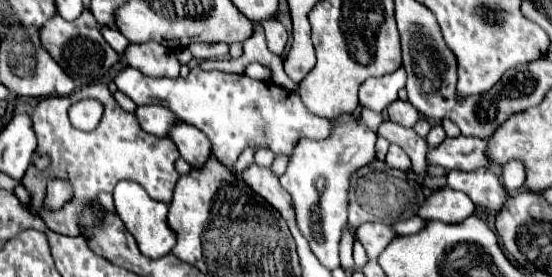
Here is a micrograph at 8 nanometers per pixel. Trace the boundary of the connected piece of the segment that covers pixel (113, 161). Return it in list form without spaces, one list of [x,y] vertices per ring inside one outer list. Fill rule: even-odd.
[[[105,83],[85,85],[81,91],[66,97],[45,97],[37,103],[29,117],[33,123],[33,131],[37,135],[37,153],[49,155],[51,163],[43,171],[39,171],[31,163],[21,183],[31,195],[29,207],[35,209],[43,221],[47,221],[49,229],[63,235],[81,235],[85,227],[99,225],[103,217],[99,193],[113,193],[119,181],[135,181],[157,201],[171,201],[175,183],[179,179],[179,173],[173,165],[179,157],[177,147],[167,137],[153,137],[145,133],[137,125],[135,115],[123,111],[117,105],[113,93]],[[81,99],[97,99],[105,107],[99,127],[91,133],[77,131],[67,117],[67,109]],[[51,179],[69,181],[73,187],[71,201],[67,201],[67,205],[63,205],[59,211],[45,209],[45,189]]]

